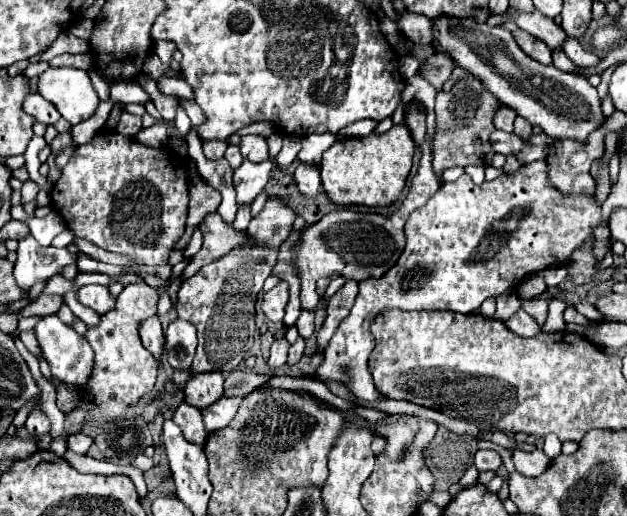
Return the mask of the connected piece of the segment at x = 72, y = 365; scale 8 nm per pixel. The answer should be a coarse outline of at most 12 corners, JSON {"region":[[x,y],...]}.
{"region":[[57,315],[35,325],[53,377],[85,385],[93,349]]}

